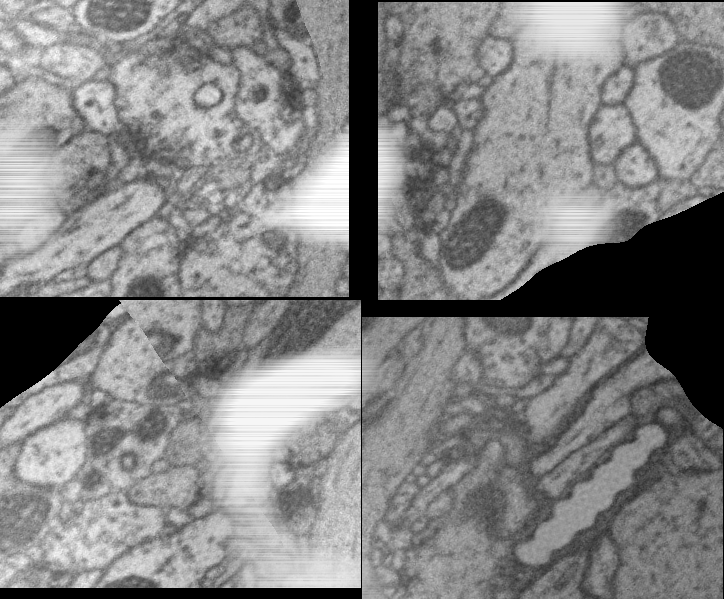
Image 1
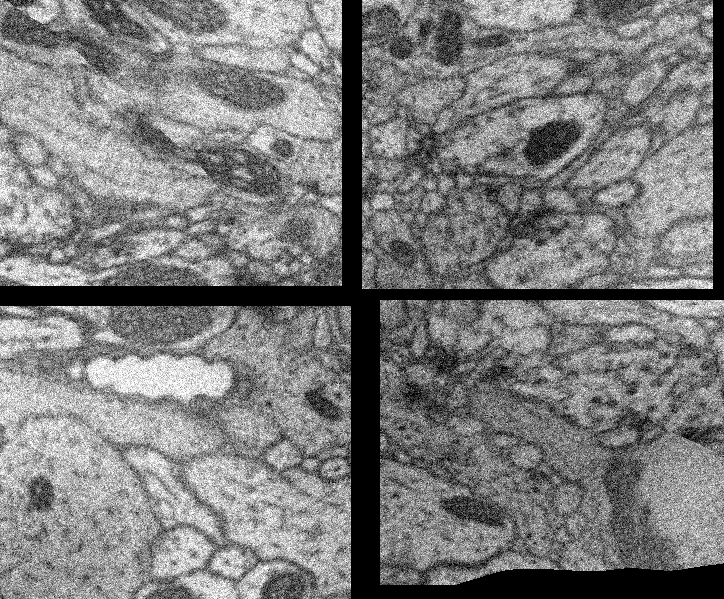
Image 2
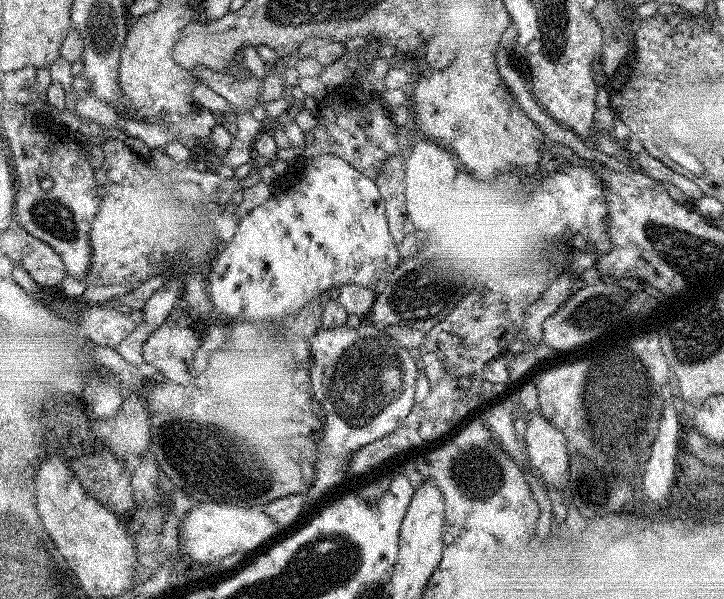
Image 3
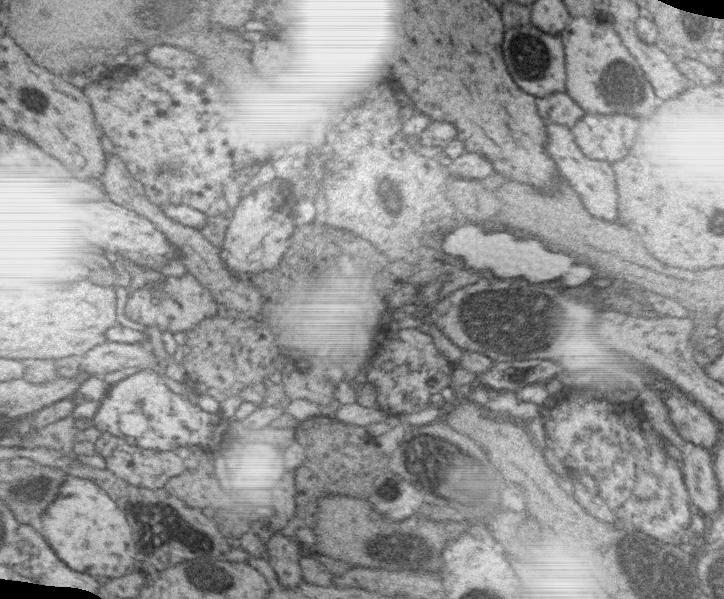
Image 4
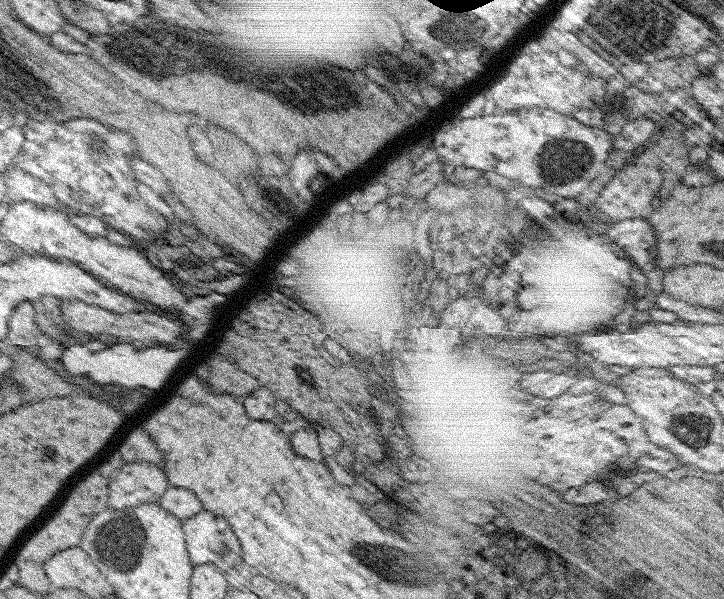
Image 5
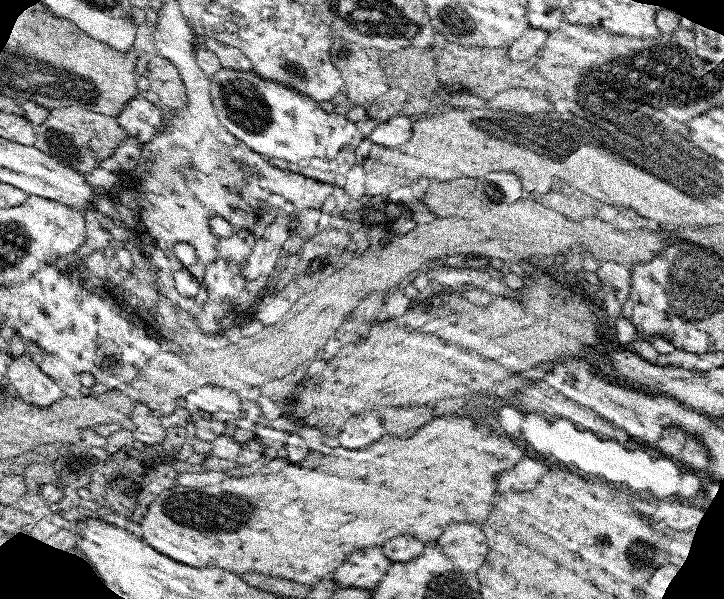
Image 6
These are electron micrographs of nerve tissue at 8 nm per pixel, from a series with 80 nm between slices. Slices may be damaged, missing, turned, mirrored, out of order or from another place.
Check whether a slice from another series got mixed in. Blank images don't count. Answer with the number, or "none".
3

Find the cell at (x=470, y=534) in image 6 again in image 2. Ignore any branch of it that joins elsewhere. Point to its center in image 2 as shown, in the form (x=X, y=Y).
(x=183, y=552)

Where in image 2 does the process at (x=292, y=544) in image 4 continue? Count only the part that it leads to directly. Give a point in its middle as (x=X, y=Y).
(x=312, y=45)

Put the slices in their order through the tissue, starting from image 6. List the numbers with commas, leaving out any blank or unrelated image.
6, 1, 5, 2, 4

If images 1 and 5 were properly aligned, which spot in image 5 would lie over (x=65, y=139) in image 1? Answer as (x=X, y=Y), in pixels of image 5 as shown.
(x=693, y=259)

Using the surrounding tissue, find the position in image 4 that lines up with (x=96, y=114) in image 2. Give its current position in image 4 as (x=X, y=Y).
(x=512, y=503)

